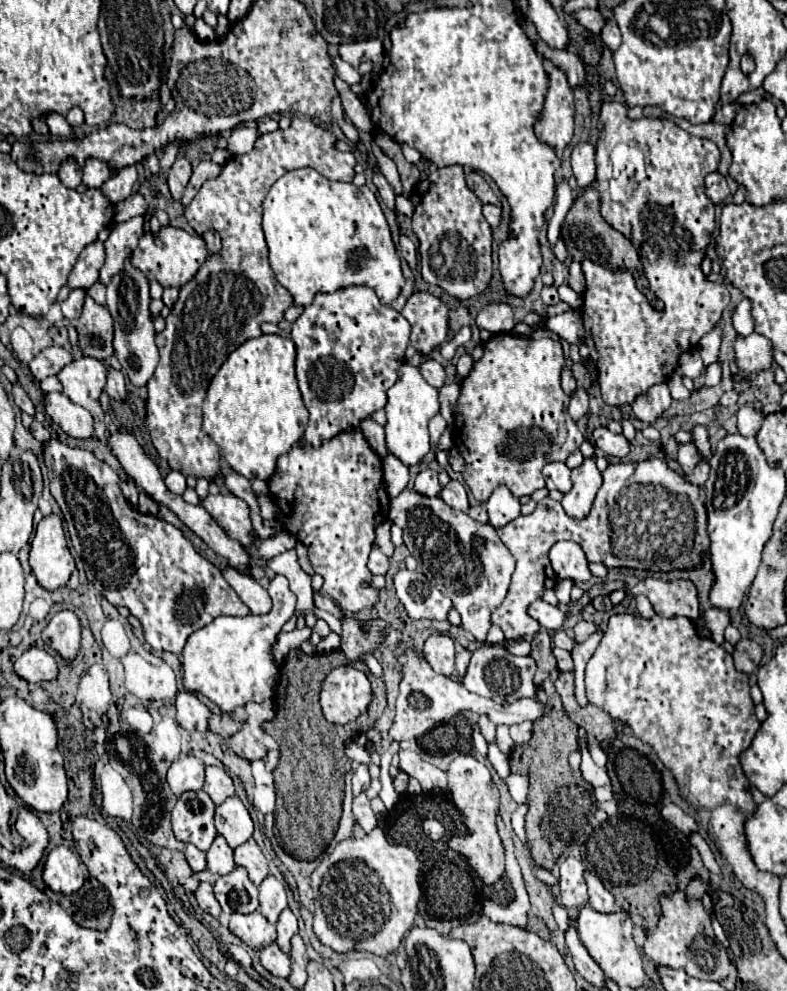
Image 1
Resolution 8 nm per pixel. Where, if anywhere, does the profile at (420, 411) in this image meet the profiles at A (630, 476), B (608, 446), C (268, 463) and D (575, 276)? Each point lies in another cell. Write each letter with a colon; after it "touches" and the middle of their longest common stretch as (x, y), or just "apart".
A: apart
B: apart
C: apart
D: apart

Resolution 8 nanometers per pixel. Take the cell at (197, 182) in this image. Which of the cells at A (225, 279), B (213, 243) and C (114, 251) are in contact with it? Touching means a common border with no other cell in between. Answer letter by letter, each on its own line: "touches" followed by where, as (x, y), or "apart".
A: touches (202, 186)
B: apart
C: apart

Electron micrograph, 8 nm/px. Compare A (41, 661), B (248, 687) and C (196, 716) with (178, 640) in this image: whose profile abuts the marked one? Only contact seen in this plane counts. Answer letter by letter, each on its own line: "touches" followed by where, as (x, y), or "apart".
A: apart
B: touches (209, 624)
C: apart

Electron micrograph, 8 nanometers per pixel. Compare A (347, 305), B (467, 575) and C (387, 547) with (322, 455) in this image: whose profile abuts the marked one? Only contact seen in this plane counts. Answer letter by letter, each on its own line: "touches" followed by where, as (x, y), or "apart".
A: touches (327, 440)
B: touches (389, 507)
C: touches (376, 529)

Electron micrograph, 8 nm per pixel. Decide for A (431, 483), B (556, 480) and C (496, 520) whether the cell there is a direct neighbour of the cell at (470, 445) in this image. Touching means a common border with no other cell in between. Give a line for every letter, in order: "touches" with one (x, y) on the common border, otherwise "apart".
A: apart
B: touches (545, 464)
C: touches (507, 487)

